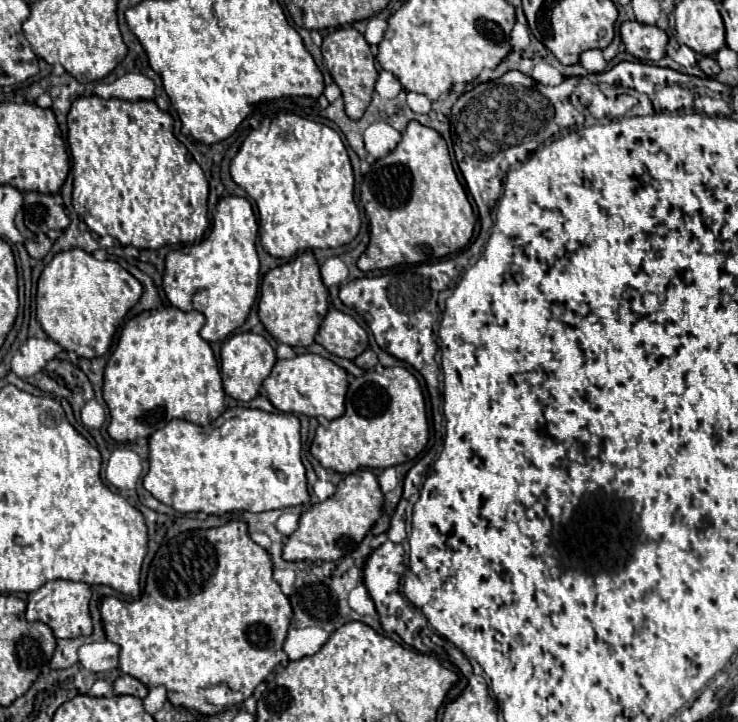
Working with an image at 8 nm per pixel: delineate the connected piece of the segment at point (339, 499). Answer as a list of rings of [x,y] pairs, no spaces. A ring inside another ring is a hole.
[[[357,470],[353,474],[347,474],[339,484],[333,498],[327,498],[325,502],[313,504],[307,512],[299,518],[299,528],[287,538],[283,548],[283,560],[299,562],[299,560],[337,560],[345,554],[353,552],[367,530],[375,524],[375,520],[381,514],[381,502],[383,492],[379,490],[377,478],[371,470]]]

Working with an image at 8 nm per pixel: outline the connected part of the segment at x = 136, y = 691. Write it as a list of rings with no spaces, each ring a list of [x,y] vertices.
[[[121,674],[113,684],[113,692],[115,694],[131,694],[131,696],[137,696],[137,698],[145,698],[149,690],[137,678],[133,678],[129,674]]]

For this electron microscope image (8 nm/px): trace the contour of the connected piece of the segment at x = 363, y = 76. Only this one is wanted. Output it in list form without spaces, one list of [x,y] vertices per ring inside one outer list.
[[[337,28],[335,32],[331,32],[323,38],[321,52],[323,52],[325,66],[329,68],[335,84],[341,88],[347,116],[351,120],[359,120],[371,102],[373,86],[379,76],[377,68],[375,68],[375,56],[371,54],[369,44],[365,42],[363,34],[359,34],[355,28]]]

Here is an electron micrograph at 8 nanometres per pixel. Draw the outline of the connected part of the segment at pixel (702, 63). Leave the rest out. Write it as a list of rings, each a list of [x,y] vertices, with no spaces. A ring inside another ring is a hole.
[[[703,56],[701,60],[699,60],[699,68],[707,74],[707,76],[717,76],[719,74],[719,64],[715,62],[715,58],[711,58],[711,56]]]

